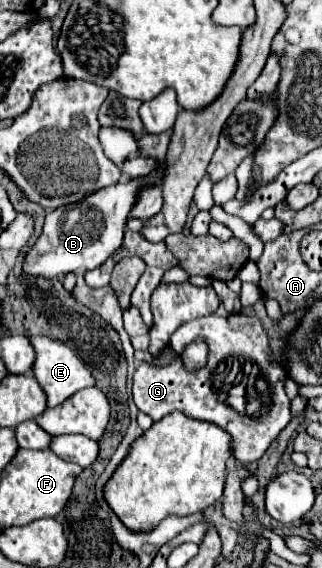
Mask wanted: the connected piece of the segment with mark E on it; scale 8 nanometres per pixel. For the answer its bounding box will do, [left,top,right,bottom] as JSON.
[31,337,95,407]

